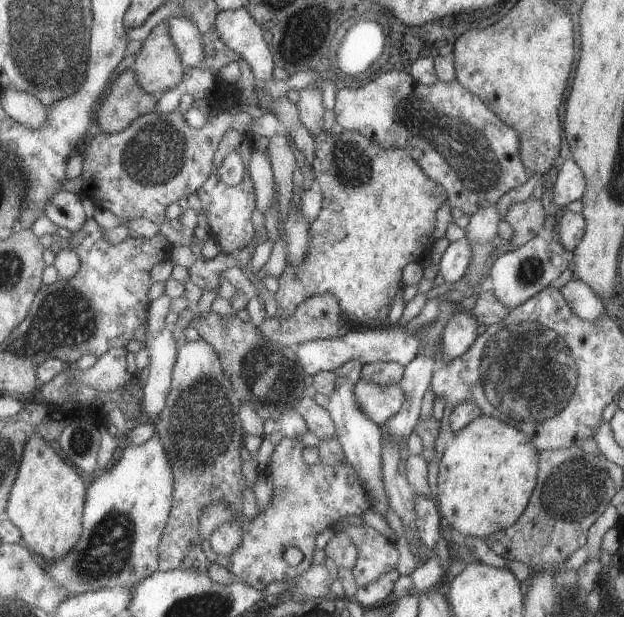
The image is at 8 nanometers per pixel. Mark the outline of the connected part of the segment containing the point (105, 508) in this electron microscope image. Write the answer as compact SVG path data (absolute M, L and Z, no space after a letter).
M154 434L142 445L123 444L120 457L116 461L111 461L105 469L97 471L94 481L90 481L86 487L86 499L82 507L82 533L74 543L74 547L62 559L56 559L56 561L46 561L46 559L40 559L40 555L32 555L34 563L38 563L44 575L48 575L58 587L64 589L66 598L98 591L104 587L134 586L158 570L156 547L172 507L174 477L170 467L172 465L168 465L166 451L160 443L160 437Z

